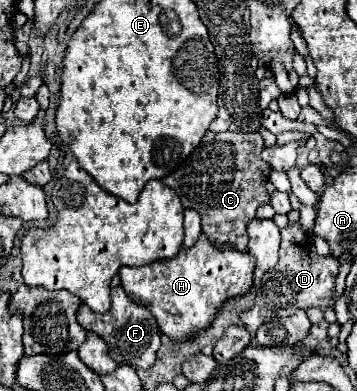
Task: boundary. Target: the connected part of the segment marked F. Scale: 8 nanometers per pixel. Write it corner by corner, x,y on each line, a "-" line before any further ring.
121,286
111,288
111,310
103,314
93,312
87,304
81,304
77,310
77,322
87,330
101,336
109,346
109,356
117,364
129,364
133,368
151,368
157,358
157,348
161,346
161,334
157,328
157,322
153,320
153,314
149,308
129,300
125,290

